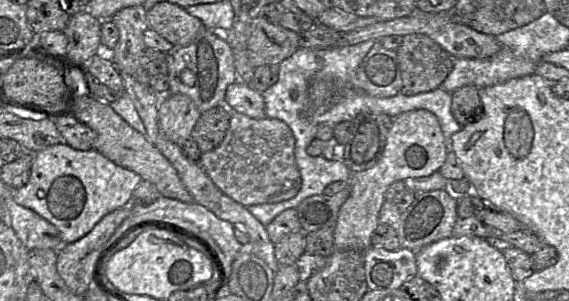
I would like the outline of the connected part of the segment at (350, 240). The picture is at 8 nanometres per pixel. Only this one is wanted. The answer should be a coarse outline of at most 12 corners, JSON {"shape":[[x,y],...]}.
{"shape":[[437,117],[393,118],[379,161],[352,174],[335,249],[365,252],[385,192],[438,172],[446,157]]}

